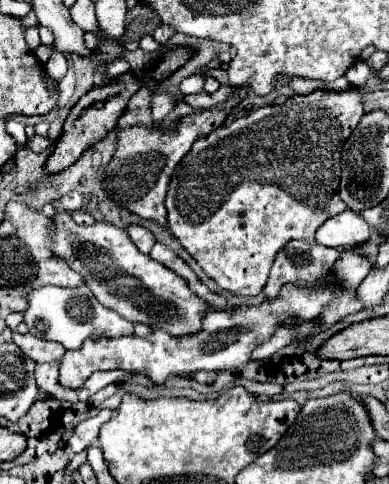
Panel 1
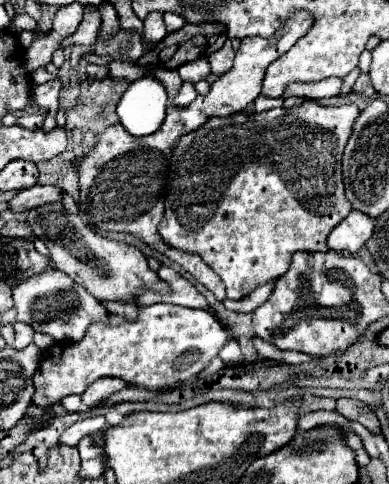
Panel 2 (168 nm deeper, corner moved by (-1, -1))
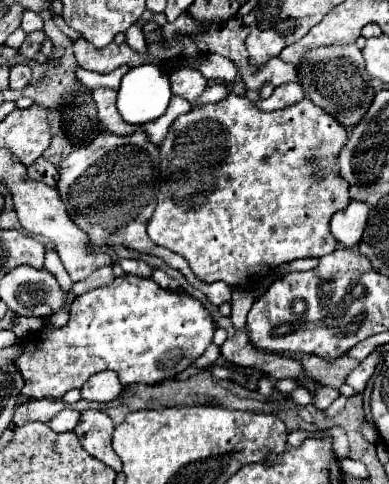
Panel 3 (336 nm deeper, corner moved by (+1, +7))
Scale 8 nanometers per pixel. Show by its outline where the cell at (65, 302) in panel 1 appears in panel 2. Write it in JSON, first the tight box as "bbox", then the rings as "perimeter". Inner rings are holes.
{"bbox":[12,268,108,342],"perimeter":[[[50,268],[38,276],[32,276],[12,288],[14,308],[18,312],[18,322],[30,324],[36,332],[54,336],[58,342],[80,342],[88,324],[108,318],[106,308],[84,288],[72,282],[64,272]]]}

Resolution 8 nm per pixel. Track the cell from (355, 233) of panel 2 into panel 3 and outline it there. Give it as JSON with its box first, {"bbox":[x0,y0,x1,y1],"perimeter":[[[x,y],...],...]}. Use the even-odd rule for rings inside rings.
{"bbox":[330,202,370,248],"perimeter":[[[350,202],[344,210],[338,210],[332,216],[330,232],[334,234],[334,238],[340,244],[344,244],[348,248],[358,244],[364,228],[366,228],[366,222],[368,222],[368,212],[370,212],[370,208],[366,204]]]}

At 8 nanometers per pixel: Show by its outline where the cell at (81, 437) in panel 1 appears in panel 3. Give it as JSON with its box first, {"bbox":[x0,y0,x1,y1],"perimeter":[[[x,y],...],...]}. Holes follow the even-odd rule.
{"bbox":[48,408,80,432],"perimeter":[[[66,408],[66,410],[62,410],[60,414],[56,414],[56,416],[48,422],[48,426],[50,426],[54,432],[70,432],[70,430],[76,428],[78,416],[80,416],[78,410]]]}

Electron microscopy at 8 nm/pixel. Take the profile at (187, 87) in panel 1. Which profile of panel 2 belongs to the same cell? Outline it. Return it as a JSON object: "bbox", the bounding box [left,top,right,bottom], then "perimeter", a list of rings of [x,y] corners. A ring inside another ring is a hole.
{"bbox":[174,82,196,108],"perimeter":[[[184,82],[184,84],[182,84],[182,88],[180,88],[180,92],[178,92],[178,96],[174,98],[174,106],[176,106],[176,108],[184,108],[184,106],[188,106],[194,98],[196,98],[194,84]]]}

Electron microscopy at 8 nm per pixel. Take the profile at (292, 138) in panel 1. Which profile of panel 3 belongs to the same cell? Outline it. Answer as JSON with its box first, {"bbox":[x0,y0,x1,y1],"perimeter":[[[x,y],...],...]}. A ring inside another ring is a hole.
{"bbox":[148,94,350,286],"perimeter":[[[230,94],[228,98],[224,98],[220,102],[194,108],[192,112],[176,118],[176,122],[168,130],[168,136],[164,138],[164,148],[160,152],[160,194],[158,194],[158,206],[148,222],[148,236],[152,238],[154,244],[164,246],[164,248],[180,254],[182,258],[186,258],[192,272],[200,280],[204,280],[204,282],[222,280],[228,286],[256,284],[270,270],[274,270],[276,266],[290,262],[290,260],[322,258],[326,254],[332,254],[336,250],[338,242],[330,234],[330,228],[328,228],[330,218],[334,212],[338,212],[350,204],[348,184],[346,184],[346,180],[342,180],[342,176],[338,172],[338,154],[340,154],[348,134],[350,132],[346,130],[346,126],[338,124],[338,120],[334,120],[334,116],[330,116],[328,112],[322,112],[322,108],[318,108],[308,98],[302,98],[300,102],[288,106],[288,108],[276,110],[276,112],[262,112],[248,98],[238,96],[238,94]]]}

